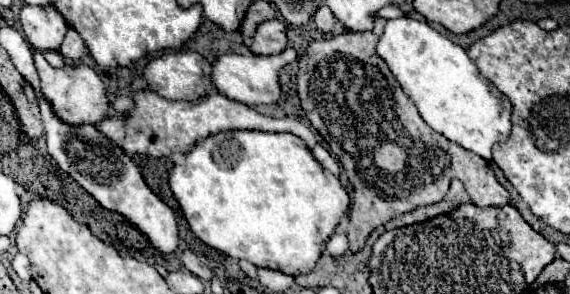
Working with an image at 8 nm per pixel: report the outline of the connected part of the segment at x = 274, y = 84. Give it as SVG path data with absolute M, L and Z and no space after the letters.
M286 48L282 54L276 56L238 56L238 54L222 54L212 62L210 80L214 88L230 100L242 104L274 104L280 98L278 86L278 70L296 60L298 52L294 48Z

